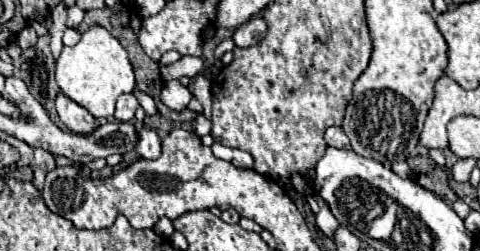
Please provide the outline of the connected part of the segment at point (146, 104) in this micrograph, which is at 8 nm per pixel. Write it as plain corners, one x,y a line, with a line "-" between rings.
134,91
134,93
136,93
136,97
138,97
142,109
146,111
146,115
156,115
156,113
158,113
158,111
156,111
156,105
154,105
154,101
152,101
150,95
146,95
146,93
142,93
142,91

